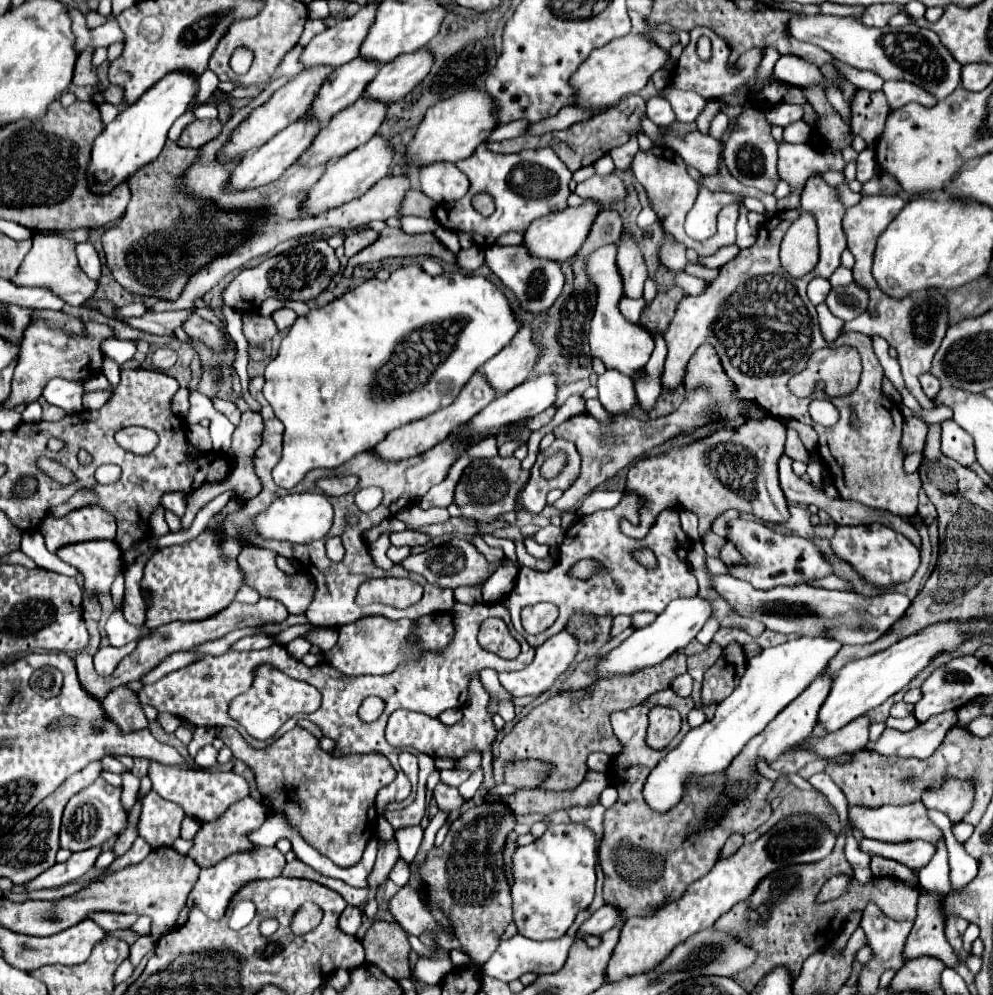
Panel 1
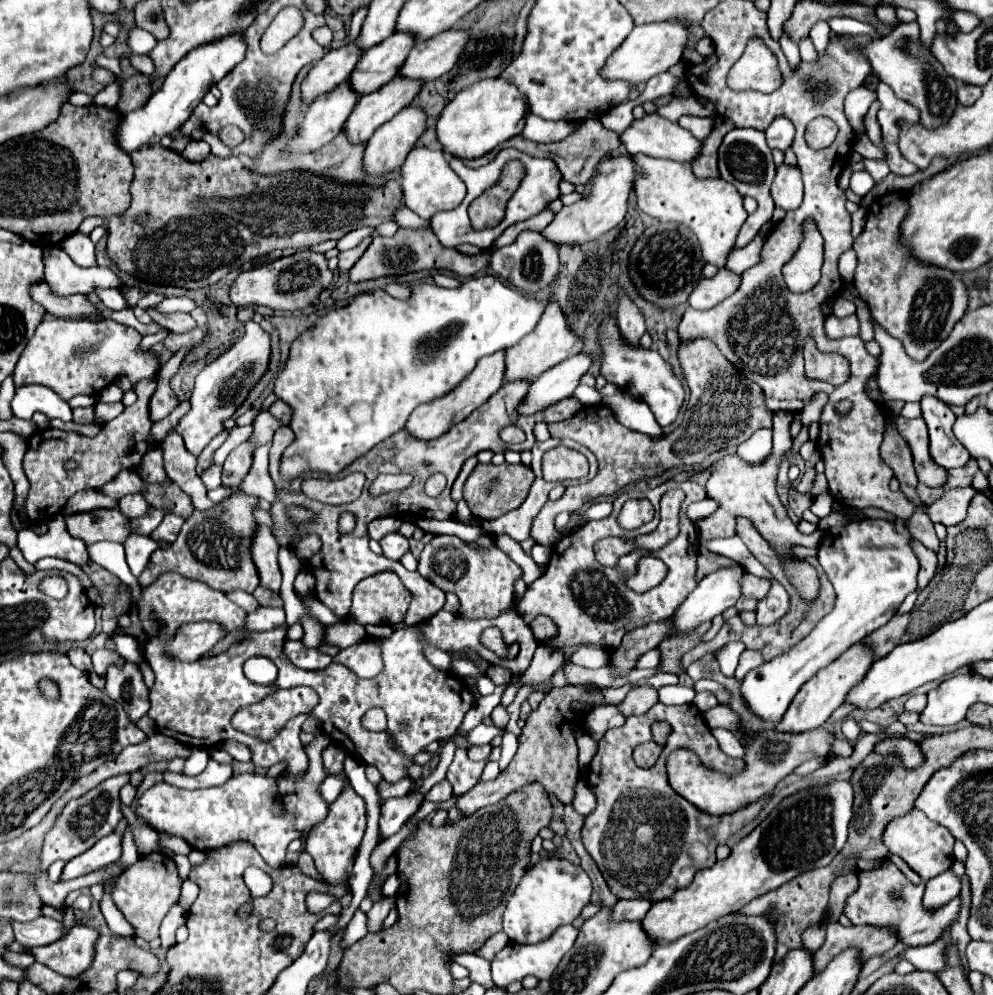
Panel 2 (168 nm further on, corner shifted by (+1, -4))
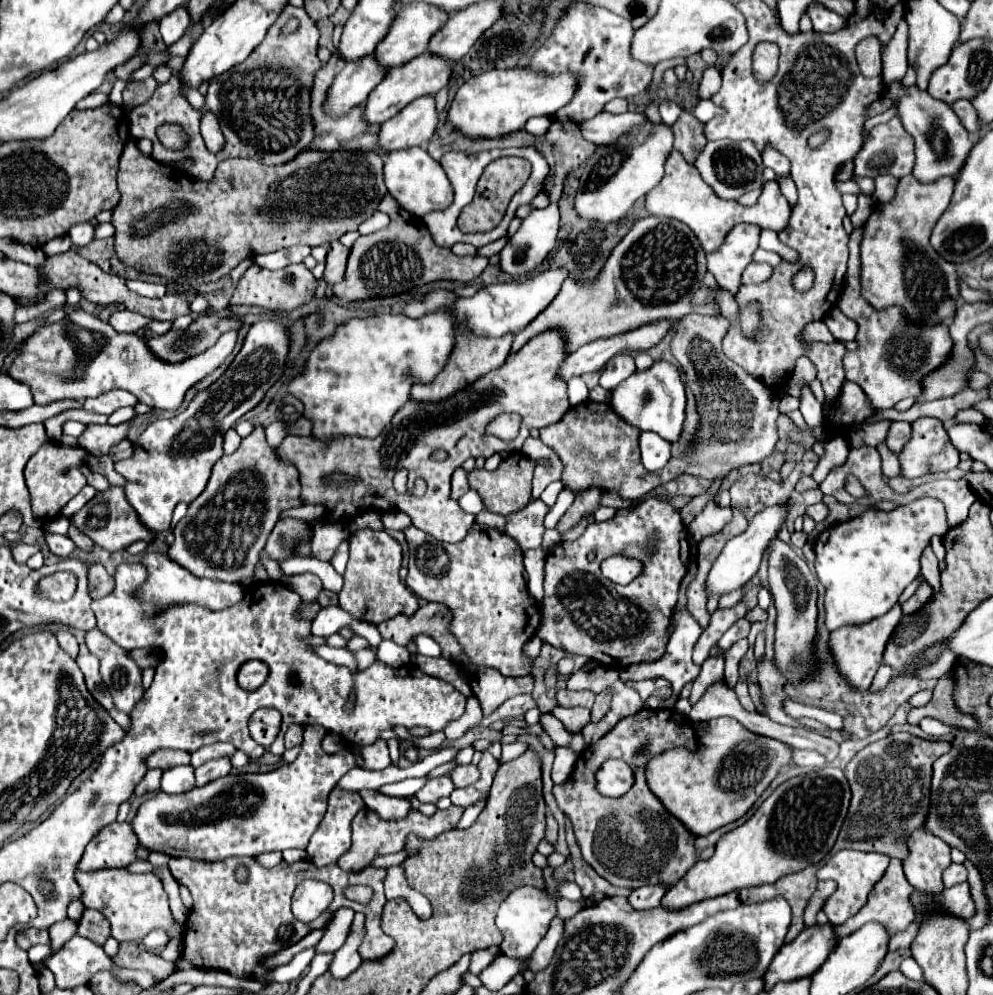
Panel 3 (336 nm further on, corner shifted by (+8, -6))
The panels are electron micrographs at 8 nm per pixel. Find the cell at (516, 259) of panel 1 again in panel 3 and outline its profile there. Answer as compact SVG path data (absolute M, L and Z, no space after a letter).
M549 204L547 208L541 210L533 210L523 222L521 228L509 238L507 246L501 250L499 254L499 268L503 272L507 272L513 278L521 278L527 274L533 274L537 270L537 266L549 256L549 252L555 248L555 240L557 240L557 232L559 232L559 208L557 204Z

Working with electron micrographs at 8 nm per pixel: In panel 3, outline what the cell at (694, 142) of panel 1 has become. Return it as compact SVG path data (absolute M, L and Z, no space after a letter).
M599 112L597 116L581 122L579 126L587 140L591 140L595 144L611 146L619 138L627 136L629 130L633 130L635 126L645 126L645 124L647 124L645 112L641 112L641 114L637 114L637 112L625 112L625 114Z

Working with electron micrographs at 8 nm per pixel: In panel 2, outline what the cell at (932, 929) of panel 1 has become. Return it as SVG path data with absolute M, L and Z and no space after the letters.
M948 870L942 876L936 876L934 880L926 882L924 904L926 908L938 908L938 904L946 904L946 900L952 900L952 896L958 894L960 894L960 878Z

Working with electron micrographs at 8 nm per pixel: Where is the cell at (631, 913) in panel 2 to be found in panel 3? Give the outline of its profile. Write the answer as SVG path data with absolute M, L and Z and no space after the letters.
M643 886L629 894L629 902L631 906L635 906L635 910L653 910L655 906L659 906L663 894L663 886Z

